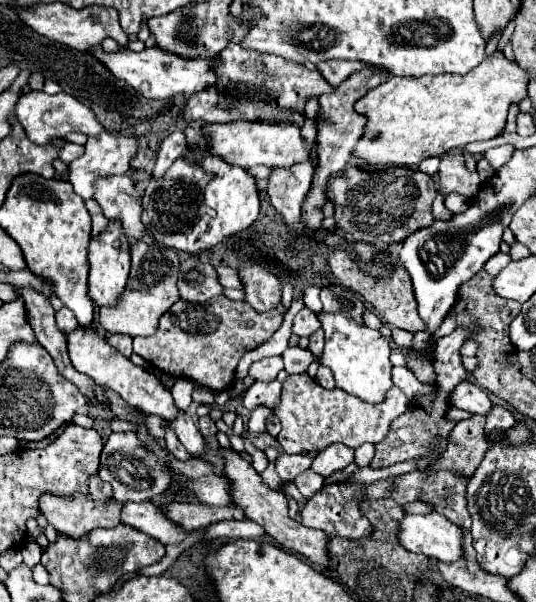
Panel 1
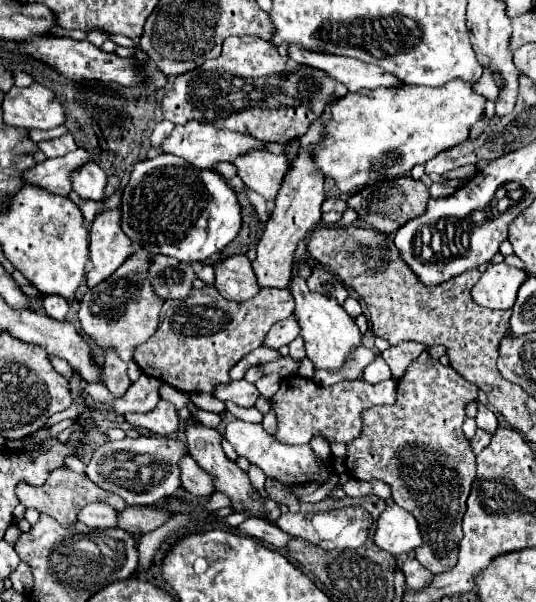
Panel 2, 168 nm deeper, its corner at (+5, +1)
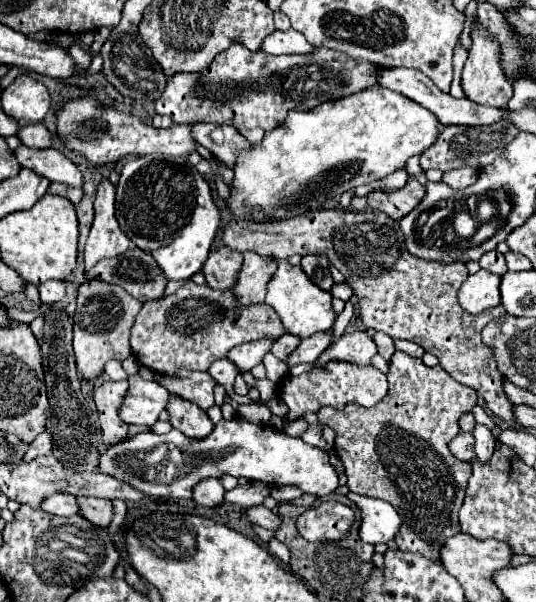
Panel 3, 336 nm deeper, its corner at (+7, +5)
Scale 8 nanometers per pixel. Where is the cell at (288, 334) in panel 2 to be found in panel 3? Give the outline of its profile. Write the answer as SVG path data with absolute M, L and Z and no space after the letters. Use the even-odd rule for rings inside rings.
M270 337L250 341L250 343L234 347L228 353L228 359L238 365L240 373L244 373L244 371L250 371L254 365L258 365L262 361L262 357L272 349L272 345L274 345L274 339L270 339Z

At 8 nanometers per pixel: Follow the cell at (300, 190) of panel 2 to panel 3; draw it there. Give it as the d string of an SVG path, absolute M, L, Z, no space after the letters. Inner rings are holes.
M244 253L244 265L234 285L234 295L242 305L262 303L266 297L266 285L274 277L274 257L258 257L258 253Z

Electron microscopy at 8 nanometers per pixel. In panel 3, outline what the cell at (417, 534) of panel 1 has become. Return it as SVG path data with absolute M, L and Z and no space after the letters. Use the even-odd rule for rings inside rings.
M348 493L348 499L352 499L362 511L360 539L364 543L378 545L394 541L398 529L402 527L402 519L390 503L374 497L360 497L354 493Z

